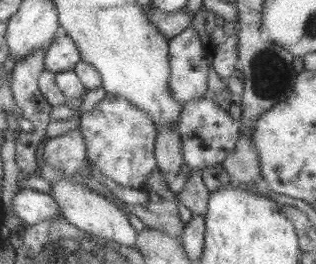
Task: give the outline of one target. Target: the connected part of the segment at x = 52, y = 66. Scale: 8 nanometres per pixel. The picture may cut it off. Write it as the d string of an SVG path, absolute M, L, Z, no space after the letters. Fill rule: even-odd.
M61 33L50 45L46 53L46 69L58 73L74 71L78 62L82 62L82 53L76 41L66 33Z

